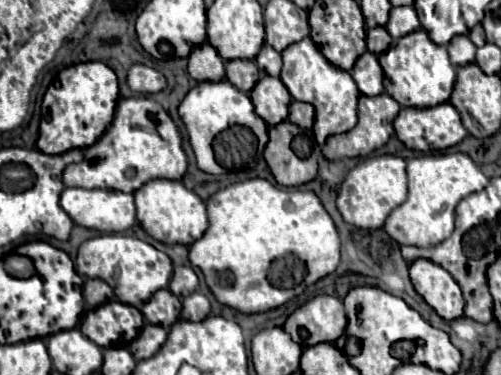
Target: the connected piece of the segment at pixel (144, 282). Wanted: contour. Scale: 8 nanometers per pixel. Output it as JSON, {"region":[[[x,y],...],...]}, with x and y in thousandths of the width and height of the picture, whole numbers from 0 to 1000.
{"region":[[[206,624],[182,640],[170,640],[158,656],[154,677],[154,725],[174,741],[202,741],[210,747],[226,773],[230,789],[261,811],[269,821],[285,821],[285,805],[301,795],[309,773],[333,768],[345,725],[345,699],[333,677],[317,672],[301,651],[269,635],[269,629],[246,629],[246,624]]]}

